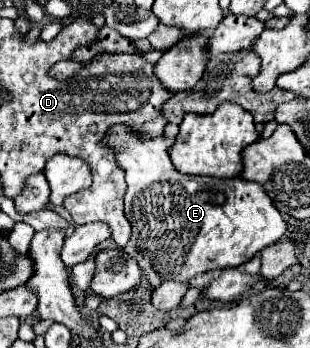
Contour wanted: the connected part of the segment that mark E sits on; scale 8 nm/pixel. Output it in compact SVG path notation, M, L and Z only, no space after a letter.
M112 125L102 137L102 143L116 153L116 163L126 173L128 191L124 197L124 213L132 225L132 243L136 249L150 261L154 271L162 275L162 279L174 281L190 281L198 273L206 273L212 269L238 267L250 261L264 247L276 243L286 233L286 221L280 211L272 205L272 199L264 193L258 183L246 181L242 177L232 179L214 179L200 175L182 175L174 169L168 147L172 139L160 137L140 137L134 133L136 129L128 125Z

